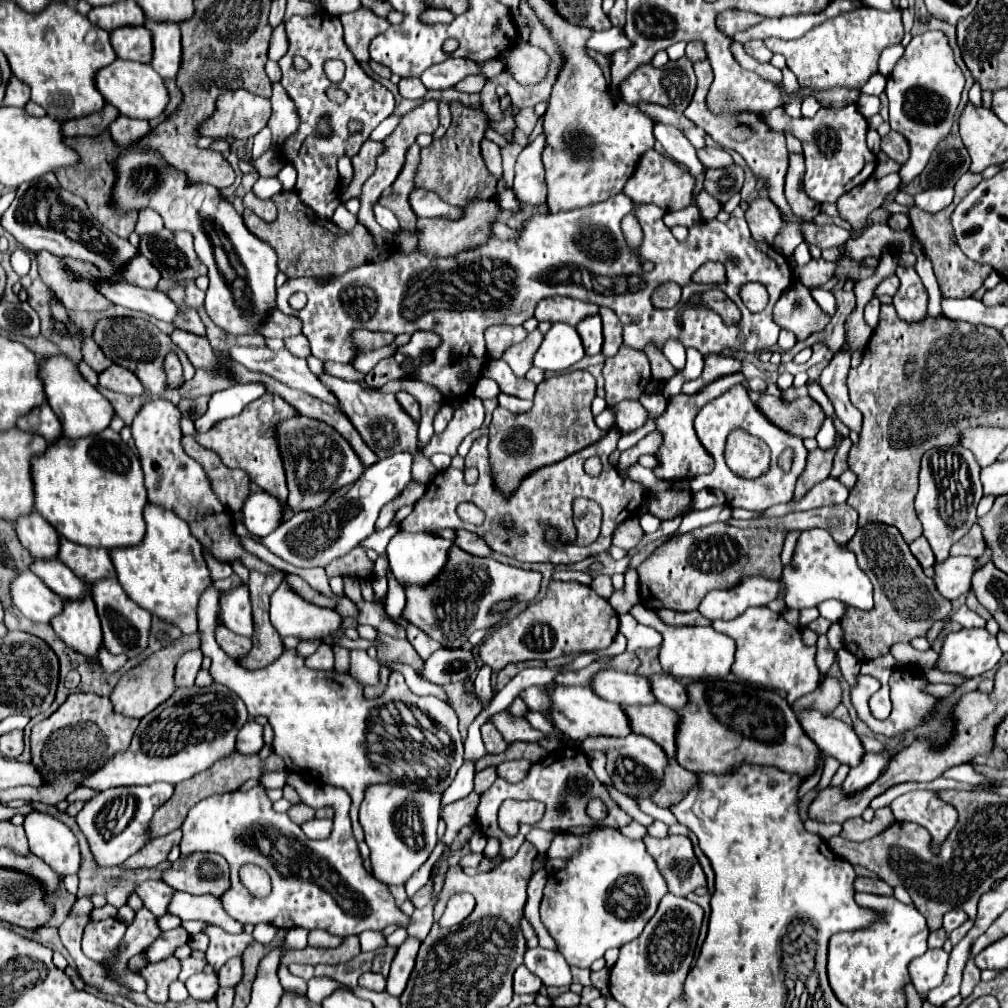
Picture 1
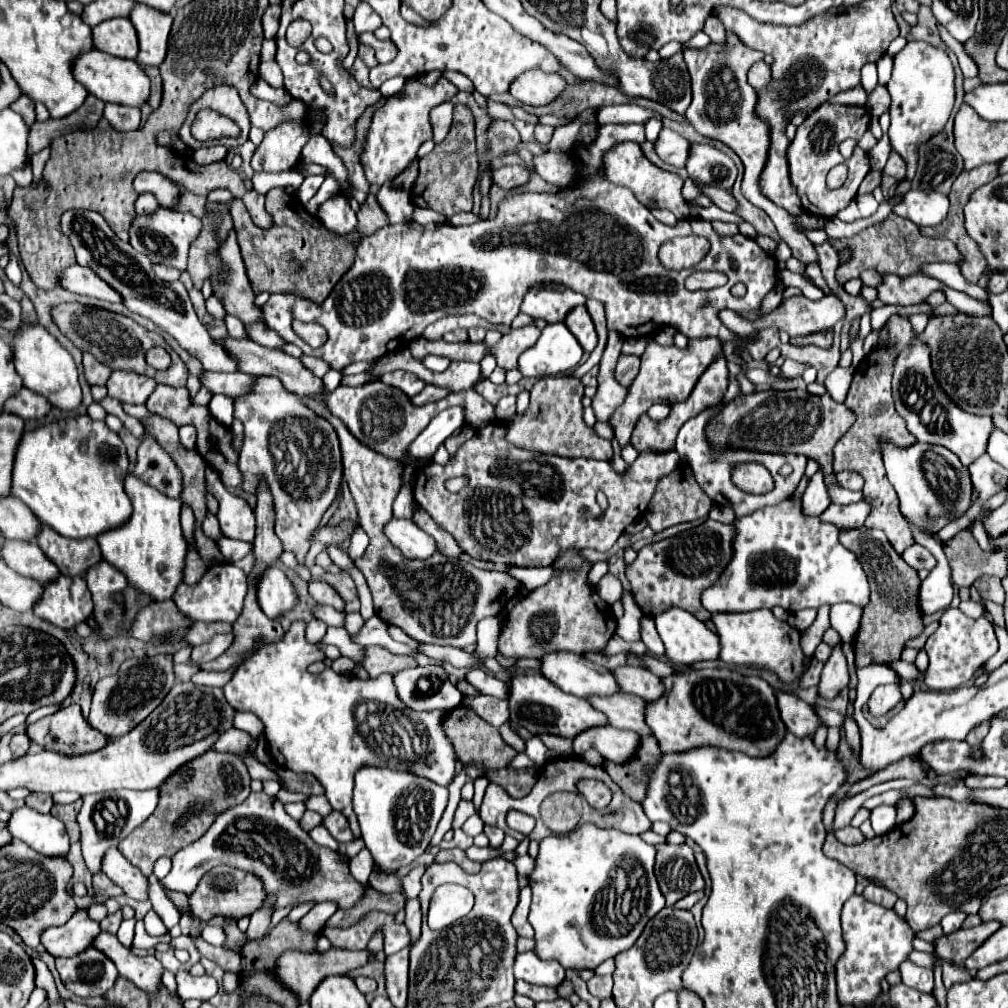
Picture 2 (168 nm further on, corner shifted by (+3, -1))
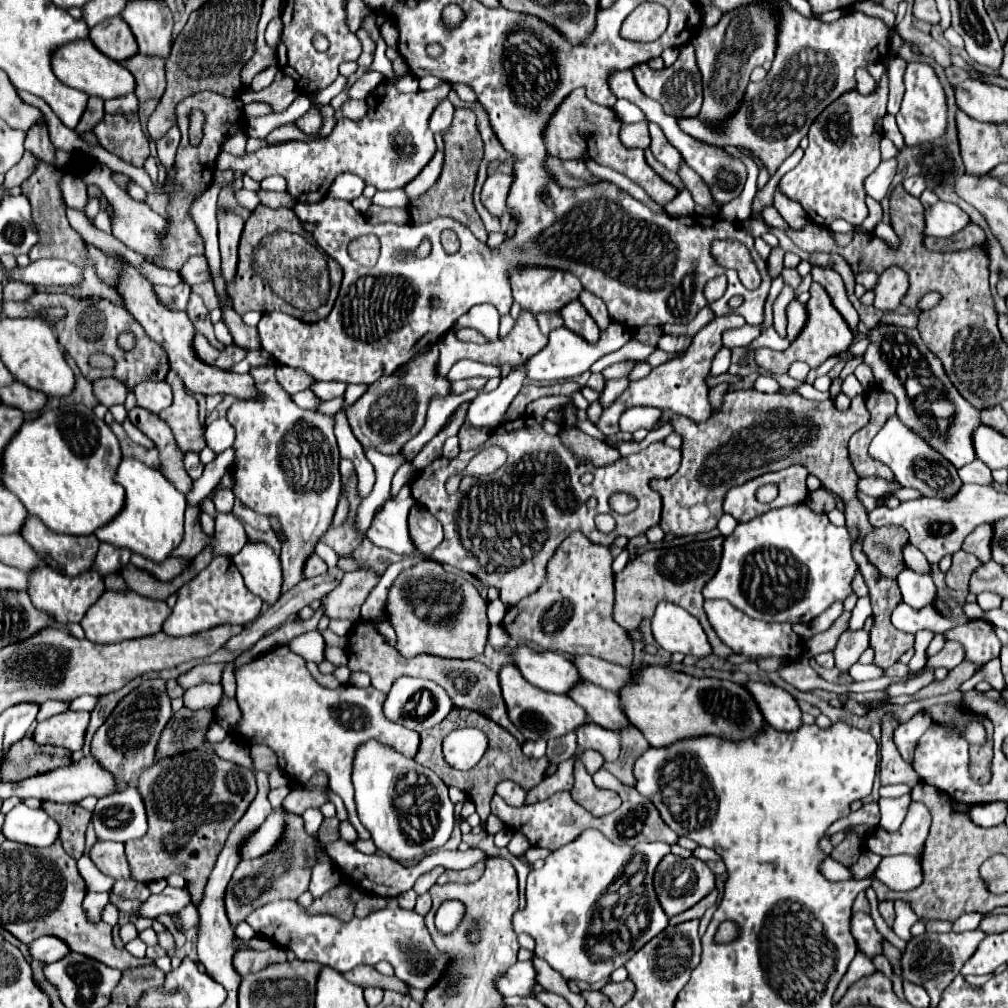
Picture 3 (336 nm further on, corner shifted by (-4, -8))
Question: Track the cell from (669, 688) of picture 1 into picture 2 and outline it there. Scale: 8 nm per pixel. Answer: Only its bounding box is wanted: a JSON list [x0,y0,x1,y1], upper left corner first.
[611,666,663,700]

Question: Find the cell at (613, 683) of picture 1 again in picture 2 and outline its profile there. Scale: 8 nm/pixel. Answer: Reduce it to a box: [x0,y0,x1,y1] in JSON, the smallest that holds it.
[539,650,619,698]

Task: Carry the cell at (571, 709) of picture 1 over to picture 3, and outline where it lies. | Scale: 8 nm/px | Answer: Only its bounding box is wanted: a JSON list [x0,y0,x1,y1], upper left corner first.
[498,665,590,741]

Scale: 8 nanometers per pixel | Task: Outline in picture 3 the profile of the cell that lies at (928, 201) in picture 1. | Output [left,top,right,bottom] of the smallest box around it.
[924,201,970,237]

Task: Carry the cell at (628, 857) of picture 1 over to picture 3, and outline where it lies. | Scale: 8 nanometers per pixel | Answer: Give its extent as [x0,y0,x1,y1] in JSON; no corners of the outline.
[514,829,670,983]

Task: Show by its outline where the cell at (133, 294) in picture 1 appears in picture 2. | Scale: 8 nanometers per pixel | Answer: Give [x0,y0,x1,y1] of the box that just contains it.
[59,264,121,302]

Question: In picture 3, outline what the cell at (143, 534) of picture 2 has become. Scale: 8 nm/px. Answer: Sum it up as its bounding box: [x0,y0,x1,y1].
[94,459,186,563]

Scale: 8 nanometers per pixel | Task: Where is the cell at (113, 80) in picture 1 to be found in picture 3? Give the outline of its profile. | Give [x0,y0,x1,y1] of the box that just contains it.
[52,39,136,99]

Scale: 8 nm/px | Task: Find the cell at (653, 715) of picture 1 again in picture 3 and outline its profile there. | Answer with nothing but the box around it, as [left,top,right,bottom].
[570,681,632,731]

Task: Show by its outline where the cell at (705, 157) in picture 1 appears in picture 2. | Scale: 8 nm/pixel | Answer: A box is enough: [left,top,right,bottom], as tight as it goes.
[655,128,689,168]

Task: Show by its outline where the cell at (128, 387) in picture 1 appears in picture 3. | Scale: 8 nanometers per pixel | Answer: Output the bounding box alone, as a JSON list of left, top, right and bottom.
[134,381,172,413]

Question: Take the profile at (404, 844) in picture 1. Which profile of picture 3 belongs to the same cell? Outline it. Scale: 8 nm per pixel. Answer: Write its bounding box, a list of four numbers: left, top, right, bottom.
[352,741,454,861]

